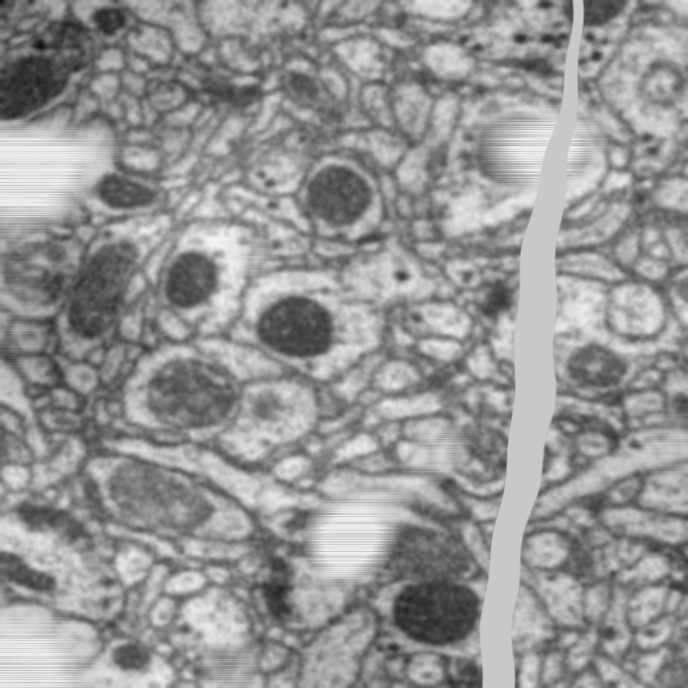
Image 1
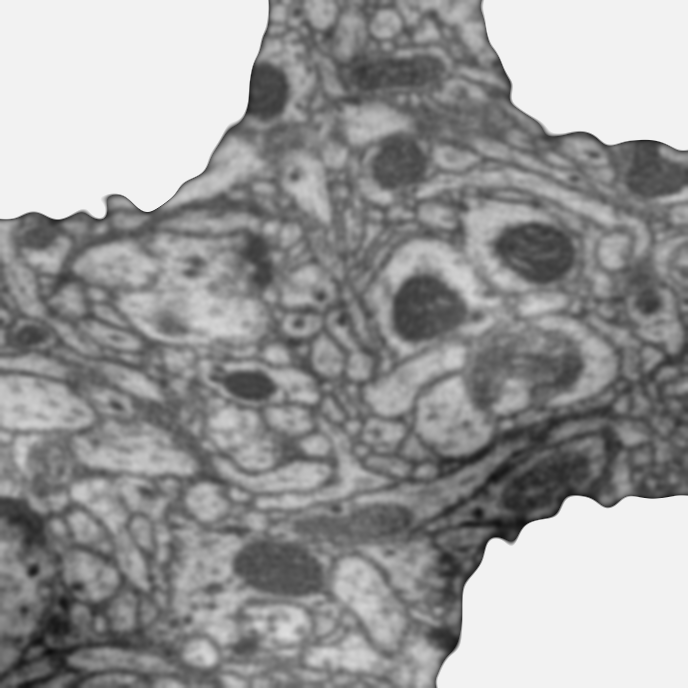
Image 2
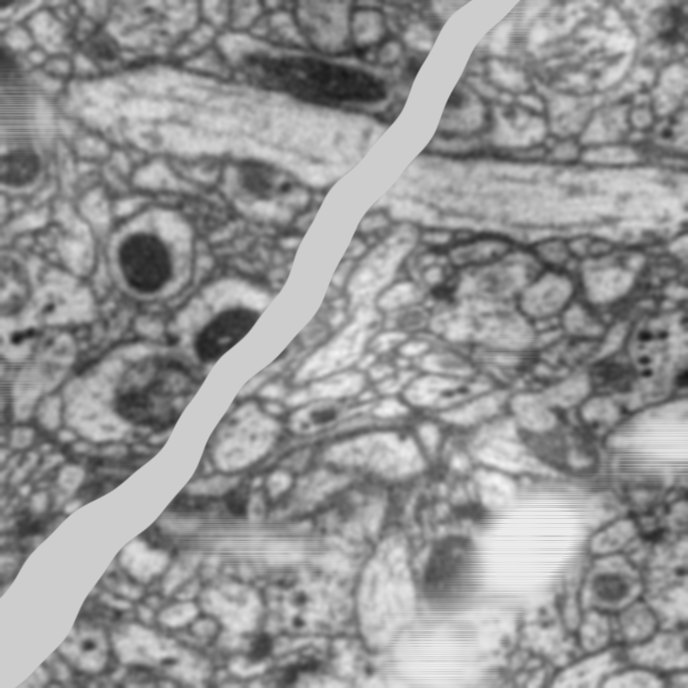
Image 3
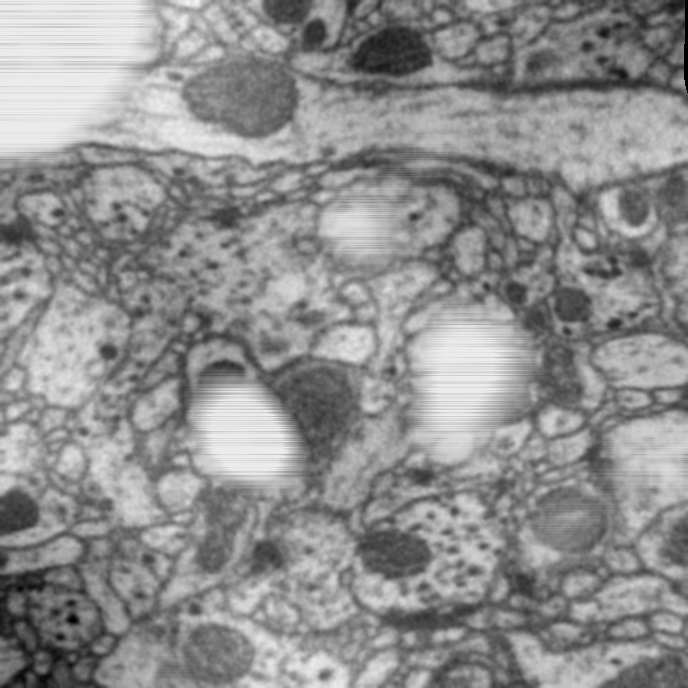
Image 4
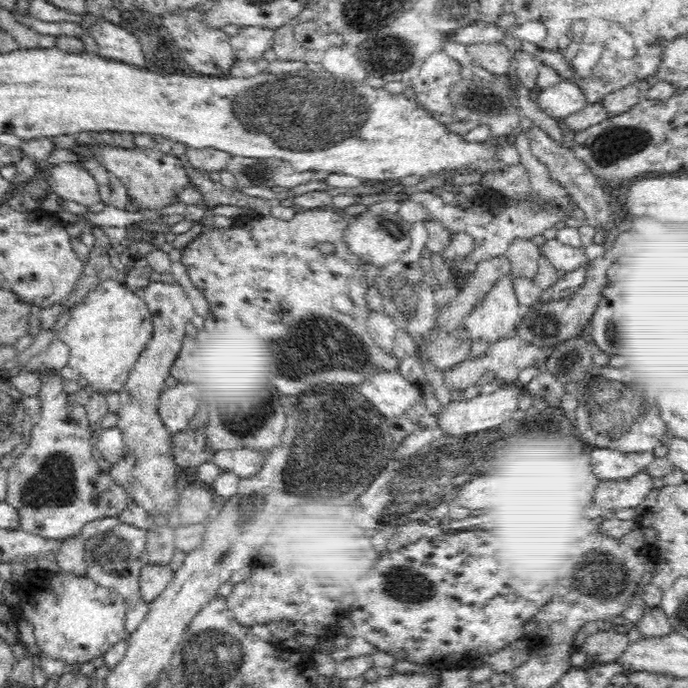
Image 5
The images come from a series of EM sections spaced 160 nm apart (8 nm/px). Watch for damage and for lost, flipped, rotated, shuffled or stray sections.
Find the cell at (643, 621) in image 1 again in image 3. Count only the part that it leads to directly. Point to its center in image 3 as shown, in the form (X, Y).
(614, 538)

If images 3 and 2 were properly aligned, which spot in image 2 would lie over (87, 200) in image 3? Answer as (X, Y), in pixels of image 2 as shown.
(599, 205)

